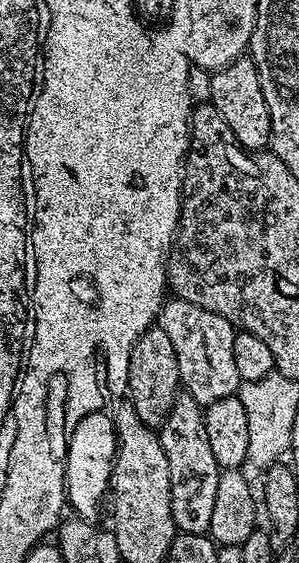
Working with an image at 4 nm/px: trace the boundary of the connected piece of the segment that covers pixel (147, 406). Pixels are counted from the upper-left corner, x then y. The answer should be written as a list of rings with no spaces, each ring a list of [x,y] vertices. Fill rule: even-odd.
[[[152,326],[137,338],[131,352],[126,353],[127,360],[127,388],[133,410],[137,410],[137,418],[149,428],[156,430],[163,427],[169,418],[169,410],[173,406],[175,397],[180,395],[181,381],[177,354],[173,351],[173,342],[169,342],[169,334],[161,326]]]

